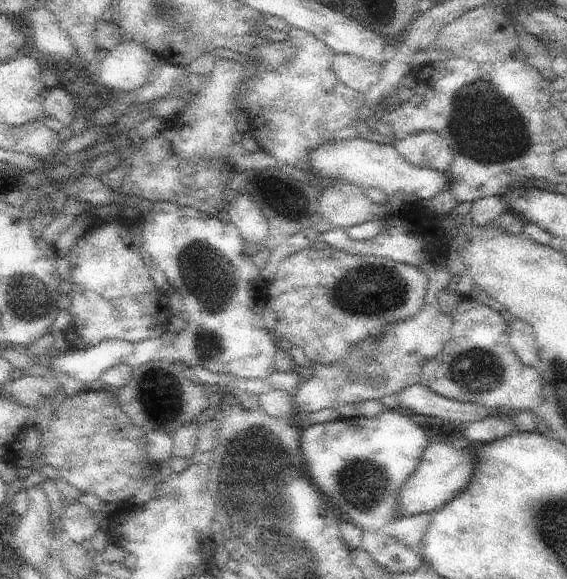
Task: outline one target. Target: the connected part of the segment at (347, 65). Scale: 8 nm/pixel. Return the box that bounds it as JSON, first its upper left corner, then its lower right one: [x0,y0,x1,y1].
[333,51,382,95]

